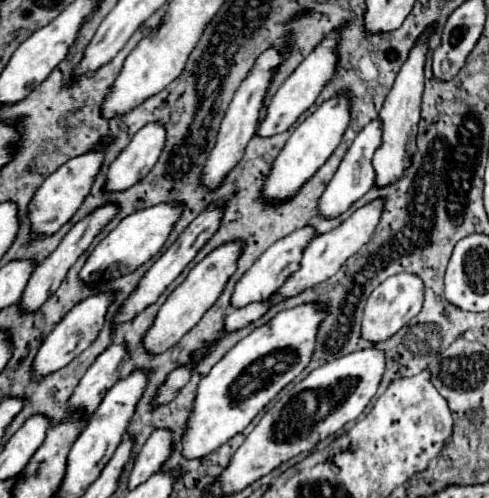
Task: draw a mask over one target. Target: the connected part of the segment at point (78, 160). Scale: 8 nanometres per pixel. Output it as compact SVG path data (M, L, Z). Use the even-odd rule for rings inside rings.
M101 137L97 149L91 149L91 151L67 161L65 165L61 165L55 173L51 173L45 179L45 183L39 187L39 191L35 193L35 197L29 205L29 217L31 217L35 233L55 233L61 225L65 225L75 215L75 211L81 207L81 203L89 195L97 173L101 171L105 149L113 143L115 143L115 137Z

